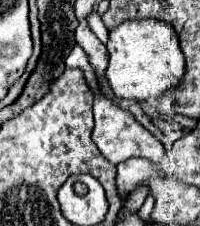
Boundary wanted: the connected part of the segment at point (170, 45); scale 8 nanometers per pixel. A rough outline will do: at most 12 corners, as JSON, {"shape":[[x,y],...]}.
{"shape":[[126,20],[110,30],[106,78],[118,98],[178,86],[174,28]]}

